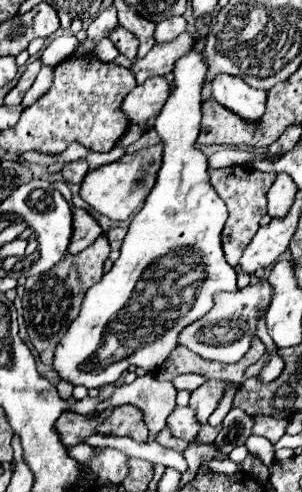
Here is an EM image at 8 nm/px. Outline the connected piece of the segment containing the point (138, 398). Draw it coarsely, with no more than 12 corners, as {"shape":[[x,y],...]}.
{"shape":[[138,376],[94,414],[122,404],[142,410],[154,442],[176,406],[172,382]]}

